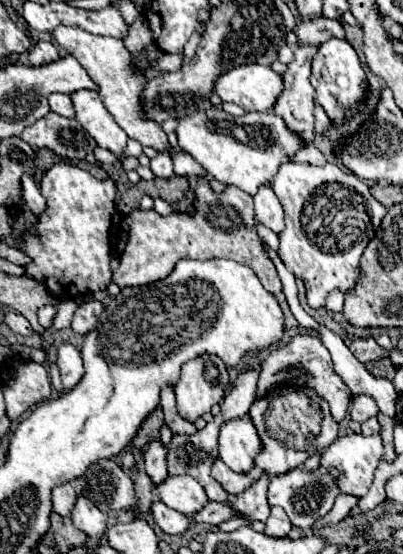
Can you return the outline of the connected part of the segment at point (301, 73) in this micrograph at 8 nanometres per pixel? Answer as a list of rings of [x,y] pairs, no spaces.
[[[311,44],[295,48],[295,60],[287,66],[287,72],[281,76],[285,82],[285,88],[273,108],[277,116],[285,118],[291,130],[301,134],[307,146],[313,142],[315,90],[309,82],[309,76],[311,76],[311,62],[315,52],[317,52],[317,46],[311,46]]]

